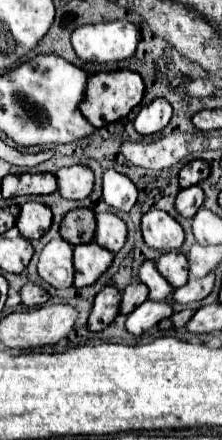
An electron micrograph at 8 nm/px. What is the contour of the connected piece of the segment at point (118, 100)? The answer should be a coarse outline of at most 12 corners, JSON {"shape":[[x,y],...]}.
{"shape":[[131,70],[89,74],[81,114],[95,128],[125,118],[145,84]]}

